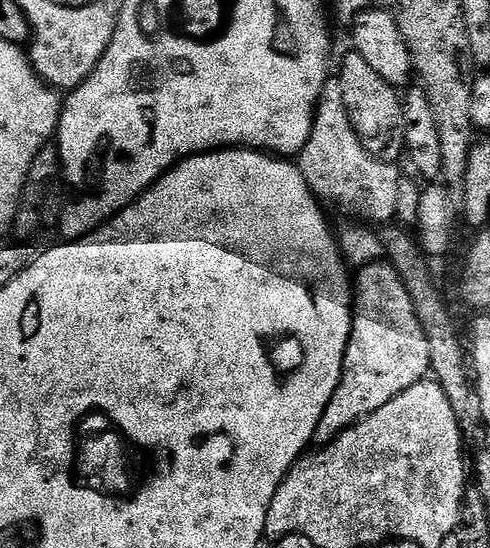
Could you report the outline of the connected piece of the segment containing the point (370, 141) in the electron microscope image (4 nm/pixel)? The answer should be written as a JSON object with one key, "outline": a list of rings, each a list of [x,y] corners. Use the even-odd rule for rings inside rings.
{"outline":[[[348,53],[339,69],[337,95],[343,101],[351,130],[359,140],[359,146],[368,156],[378,159],[390,158],[390,153],[394,151],[395,145],[397,149],[397,142],[401,137],[403,106],[400,94],[395,94],[398,92],[394,86],[376,76],[369,63],[365,63],[365,59],[361,59],[359,53]]]}

